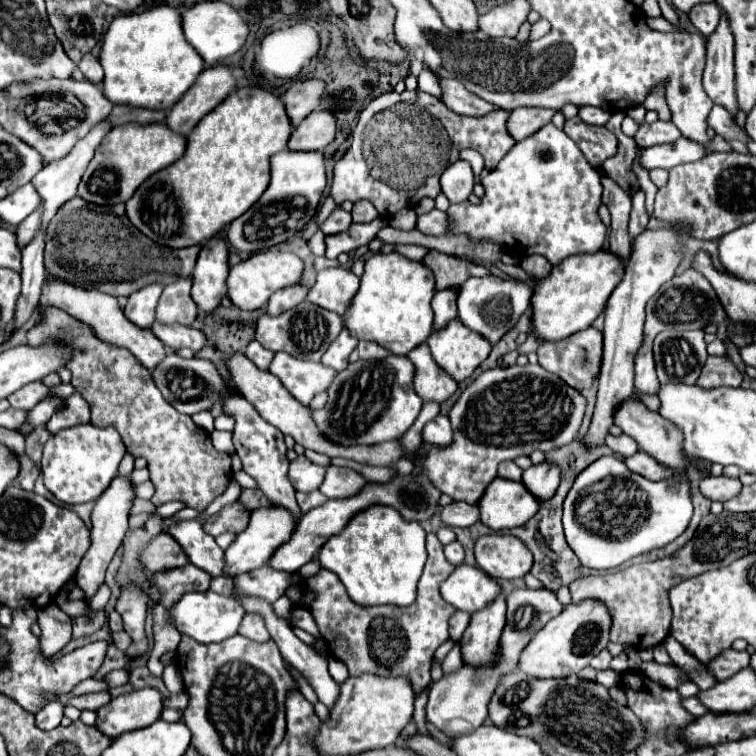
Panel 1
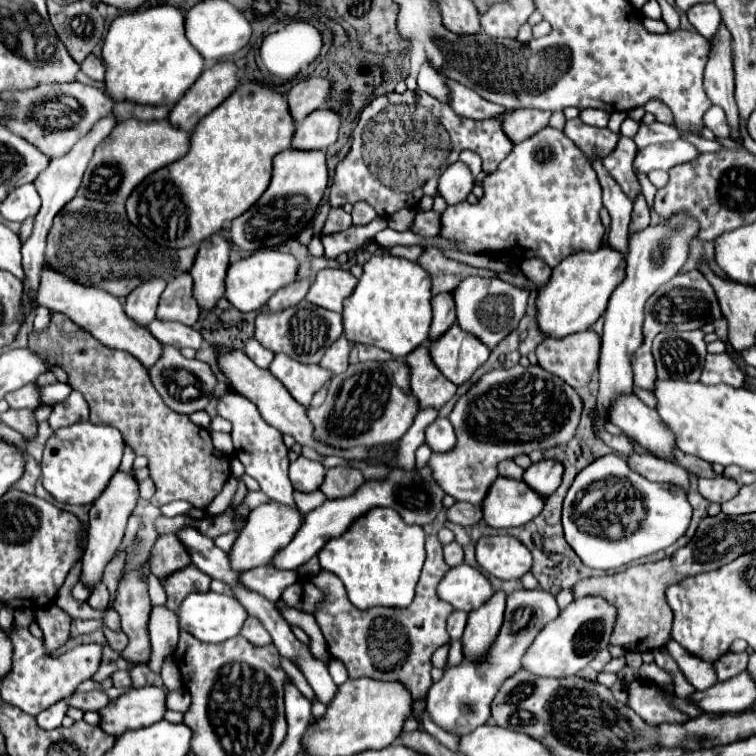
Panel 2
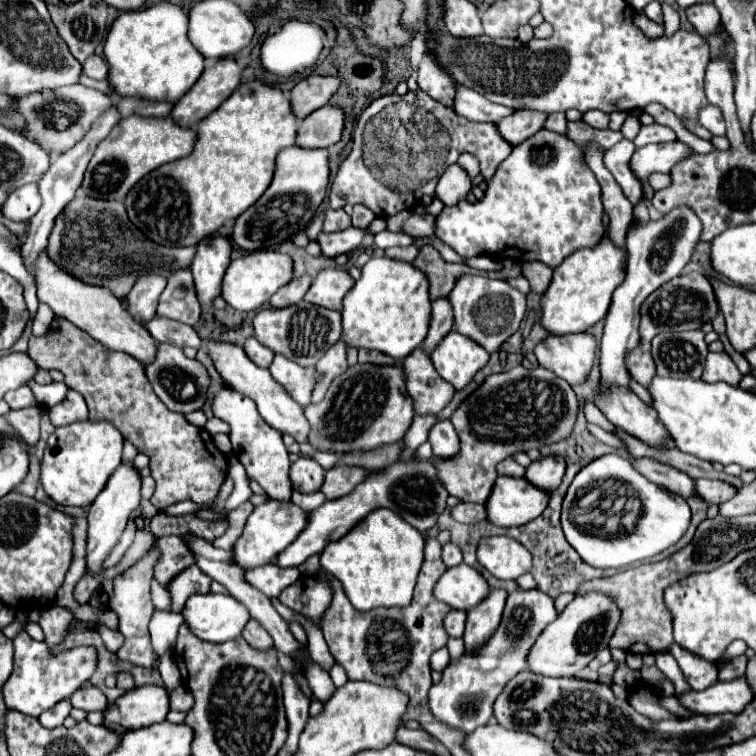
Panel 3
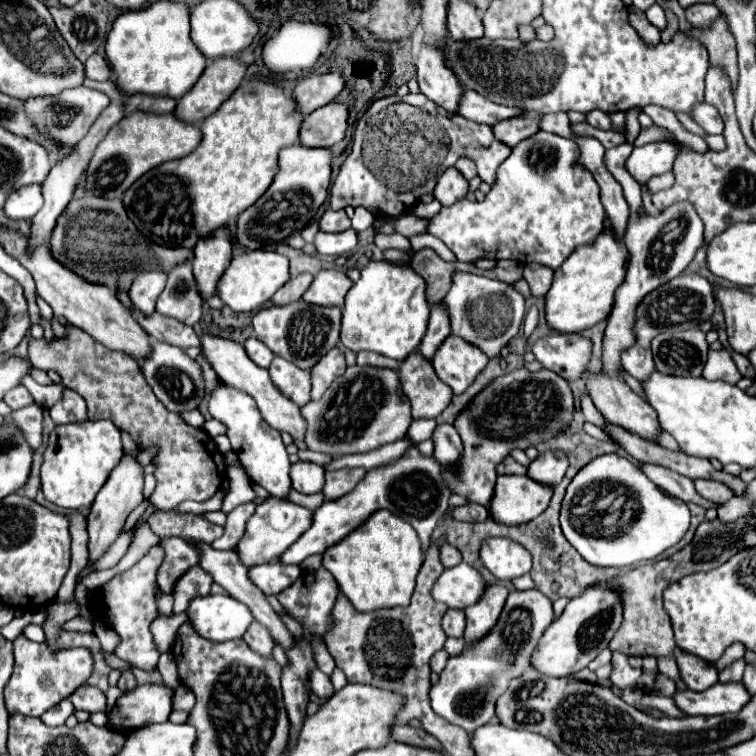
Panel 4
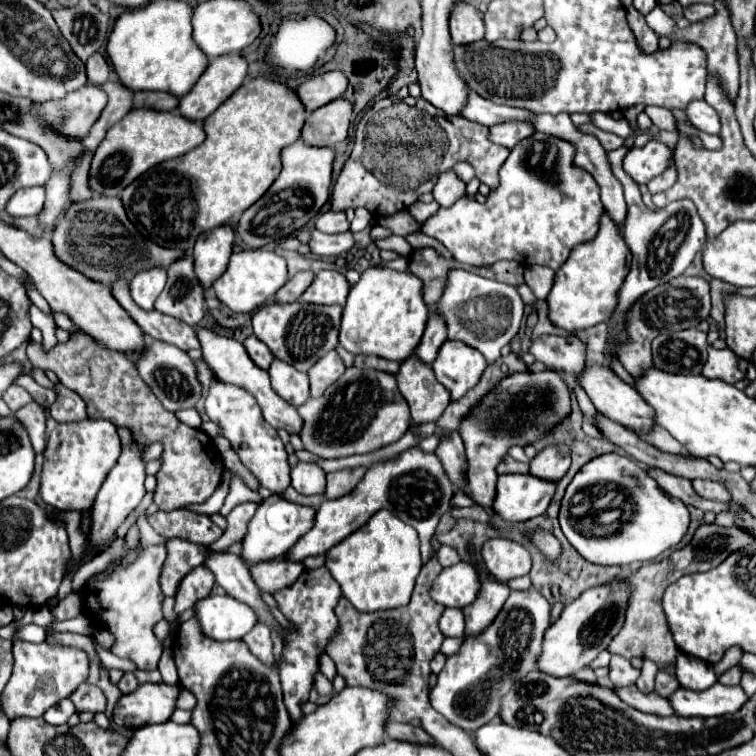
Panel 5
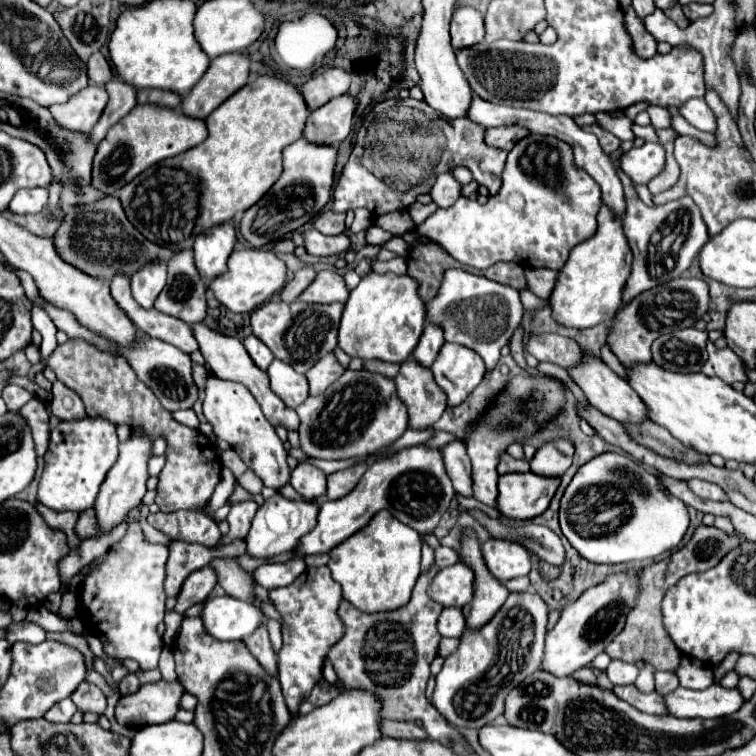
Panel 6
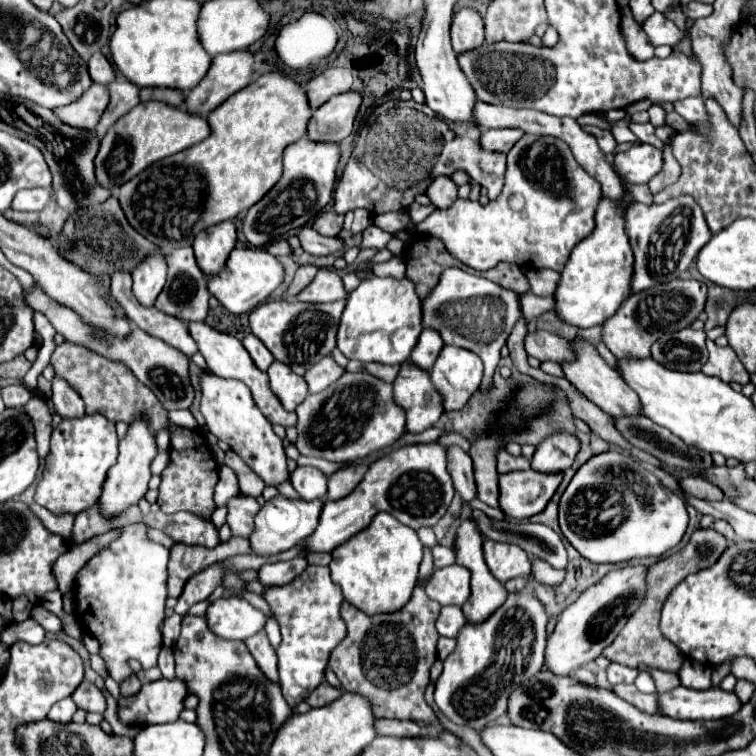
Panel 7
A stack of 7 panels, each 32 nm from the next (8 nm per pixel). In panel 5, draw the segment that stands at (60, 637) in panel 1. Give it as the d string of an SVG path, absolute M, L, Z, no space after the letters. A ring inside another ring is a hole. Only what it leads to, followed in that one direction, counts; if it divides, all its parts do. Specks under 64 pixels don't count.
M72 592L72 594L66 596L64 600L60 600L58 604L50 606L50 612L52 612L52 616L54 616L58 622L68 620L68 618L76 618L76 616L82 612L82 602L80 602L78 594Z

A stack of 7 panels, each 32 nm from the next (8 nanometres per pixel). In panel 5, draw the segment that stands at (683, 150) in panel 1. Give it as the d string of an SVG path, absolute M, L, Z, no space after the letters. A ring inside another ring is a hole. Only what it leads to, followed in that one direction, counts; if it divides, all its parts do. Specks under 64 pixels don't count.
M652 140L646 146L632 148L628 152L628 156L624 158L624 170L638 184L646 184L654 176L668 170L672 158L674 158L674 150L668 144L660 140Z

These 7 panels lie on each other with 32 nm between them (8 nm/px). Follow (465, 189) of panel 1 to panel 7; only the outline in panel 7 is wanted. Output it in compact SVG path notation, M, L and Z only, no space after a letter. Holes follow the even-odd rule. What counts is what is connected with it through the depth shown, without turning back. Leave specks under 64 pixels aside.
M438 176L430 186L428 186L428 198L432 200L434 206L438 208L450 208L454 200L458 198L458 186L450 176Z

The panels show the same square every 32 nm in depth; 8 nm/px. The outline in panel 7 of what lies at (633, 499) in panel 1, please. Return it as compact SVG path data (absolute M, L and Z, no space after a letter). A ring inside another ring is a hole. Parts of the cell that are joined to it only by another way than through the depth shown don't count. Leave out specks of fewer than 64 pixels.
M602 452L582 464L564 490L560 498L560 528L566 540L590 562L604 564L604 562L628 562L634 558L648 558L648 556L662 556L666 550L674 548L686 528L688 528L688 512L684 500L680 500L670 488L666 488L652 472L638 468L638 460L624 452Z

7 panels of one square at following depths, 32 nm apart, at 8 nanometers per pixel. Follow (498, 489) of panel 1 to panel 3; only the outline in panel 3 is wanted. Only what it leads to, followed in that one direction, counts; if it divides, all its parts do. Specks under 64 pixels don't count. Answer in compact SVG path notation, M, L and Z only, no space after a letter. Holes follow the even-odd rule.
M498 476L486 500L486 520L502 528L524 526L540 516L546 504L548 494L528 484L528 480Z

